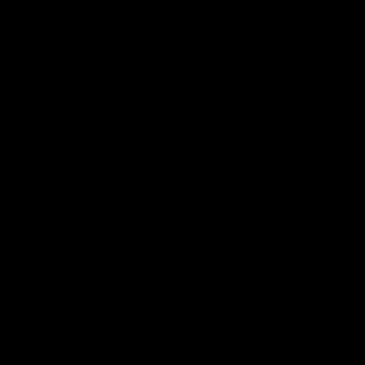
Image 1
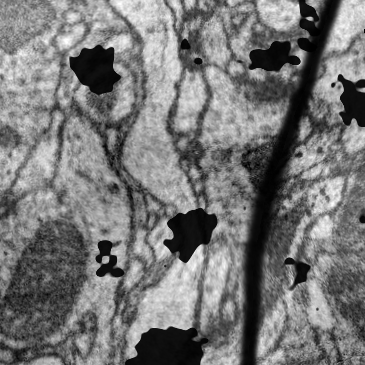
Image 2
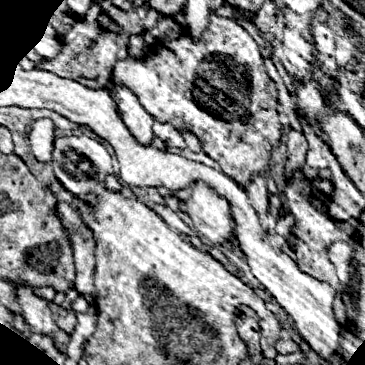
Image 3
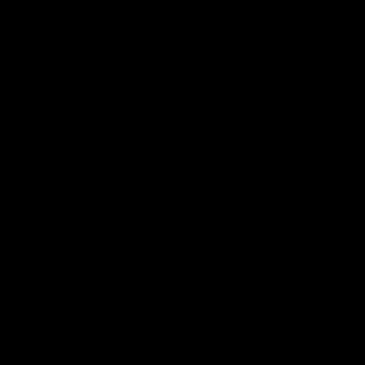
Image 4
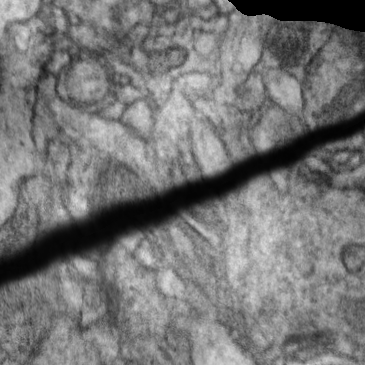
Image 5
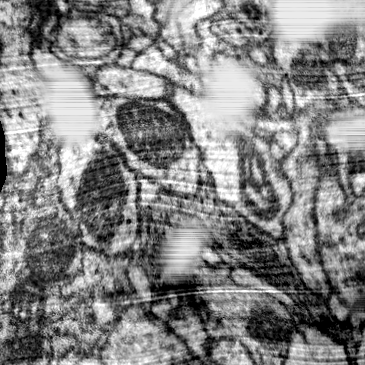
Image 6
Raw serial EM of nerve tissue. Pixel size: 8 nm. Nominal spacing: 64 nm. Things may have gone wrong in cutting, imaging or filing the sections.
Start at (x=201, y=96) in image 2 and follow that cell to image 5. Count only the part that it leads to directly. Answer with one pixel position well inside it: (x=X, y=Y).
(x=210, y=154)

